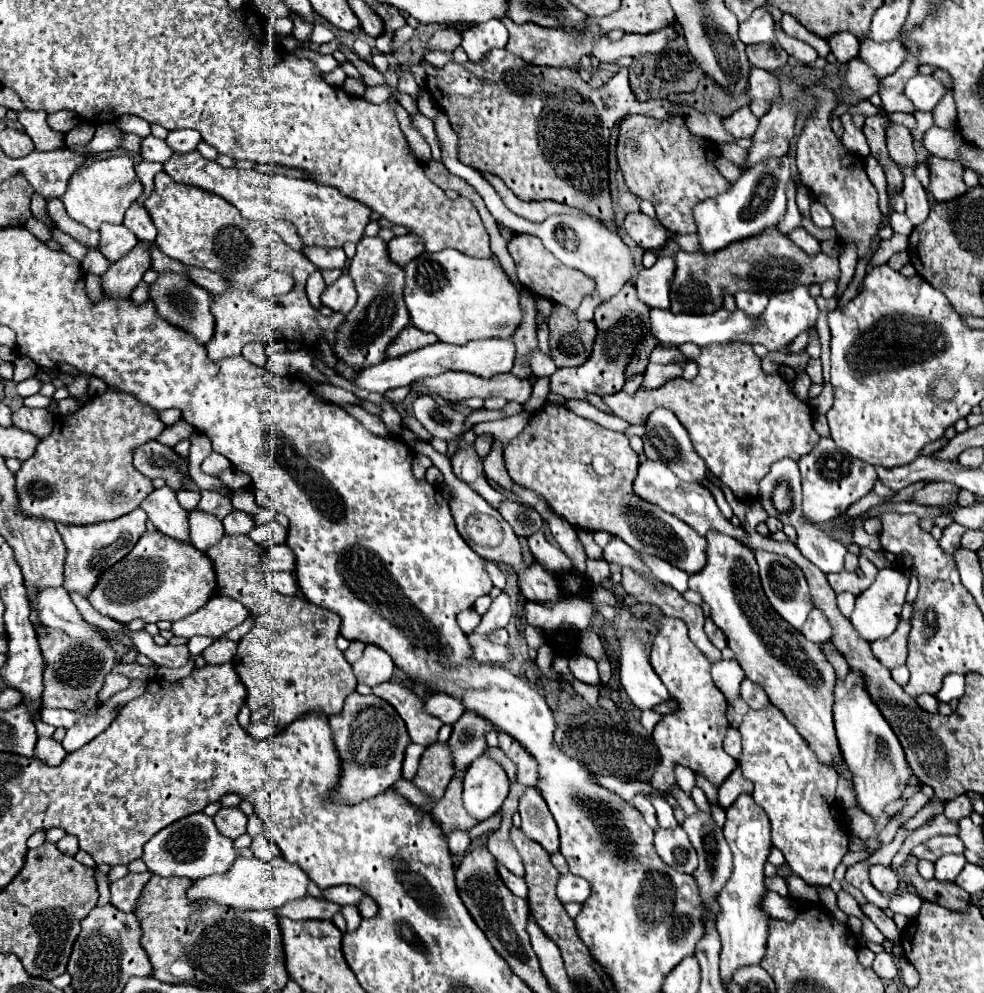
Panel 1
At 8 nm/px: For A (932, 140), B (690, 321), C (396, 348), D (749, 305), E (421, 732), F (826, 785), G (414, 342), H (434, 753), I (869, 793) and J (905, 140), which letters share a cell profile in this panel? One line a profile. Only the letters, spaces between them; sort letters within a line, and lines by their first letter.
A
B
C G
D
E
F
H
I
J

